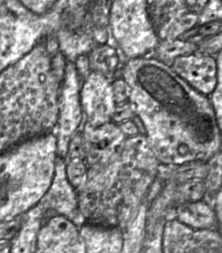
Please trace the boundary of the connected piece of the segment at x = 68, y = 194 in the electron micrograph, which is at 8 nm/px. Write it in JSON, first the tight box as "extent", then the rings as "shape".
{"extent":[43,156,86,228],"shape":[[[60,156],[55,159],[54,177],[50,188],[43,196],[44,211],[53,210],[71,220],[78,228],[86,221],[78,210],[76,189],[70,184],[66,174],[66,160]]]}

